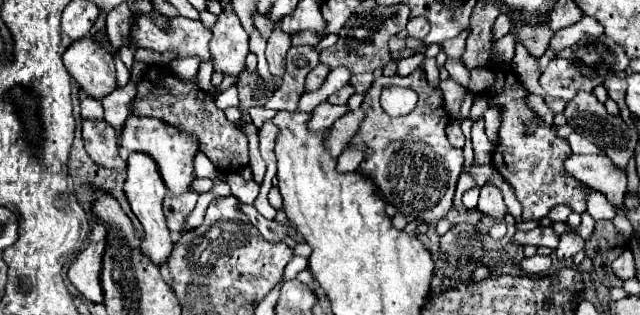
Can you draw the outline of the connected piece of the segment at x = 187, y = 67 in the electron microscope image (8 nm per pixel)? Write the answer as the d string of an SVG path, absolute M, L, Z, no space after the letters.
M196 56L174 59L170 63L171 71L183 79L192 79L199 69L200 60Z

